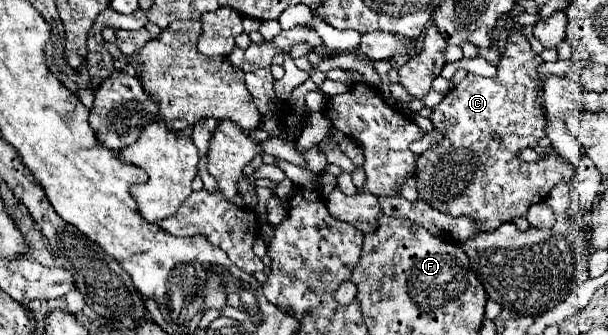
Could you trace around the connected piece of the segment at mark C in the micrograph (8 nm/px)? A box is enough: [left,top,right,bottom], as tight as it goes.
[417,29,573,231]

